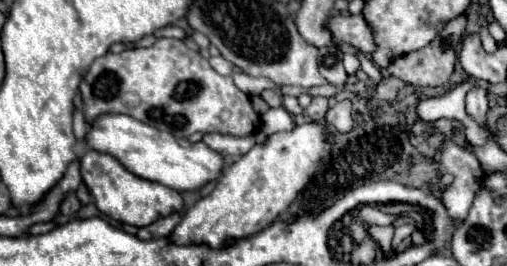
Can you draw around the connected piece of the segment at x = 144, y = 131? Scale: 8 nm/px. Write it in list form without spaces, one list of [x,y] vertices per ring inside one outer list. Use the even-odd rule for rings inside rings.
[[[101,114],[89,124],[85,144],[97,152],[117,158],[135,176],[159,182],[179,192],[193,192],[205,182],[219,178],[223,164],[227,162],[227,158],[209,150],[203,142],[191,144],[185,138],[175,138],[169,132],[159,132],[157,128],[143,124],[127,114]]]

